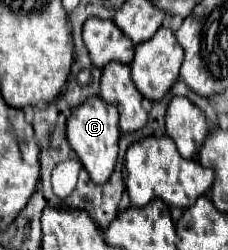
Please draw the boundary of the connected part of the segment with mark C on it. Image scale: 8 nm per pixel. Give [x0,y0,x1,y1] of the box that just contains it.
[67,97,121,183]

